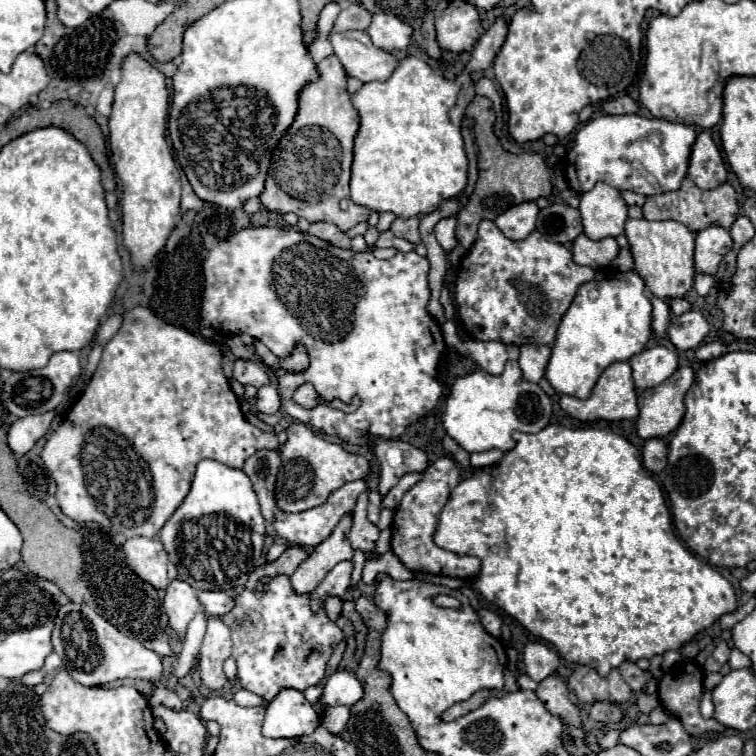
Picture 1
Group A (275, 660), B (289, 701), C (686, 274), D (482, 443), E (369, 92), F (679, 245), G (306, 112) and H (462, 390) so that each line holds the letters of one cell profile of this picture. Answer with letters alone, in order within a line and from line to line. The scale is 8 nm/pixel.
A
B
C F
D H
E
G

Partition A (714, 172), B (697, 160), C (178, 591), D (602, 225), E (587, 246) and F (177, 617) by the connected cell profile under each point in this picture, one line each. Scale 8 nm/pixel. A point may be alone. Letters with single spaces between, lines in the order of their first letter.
A B
C F
D
E

